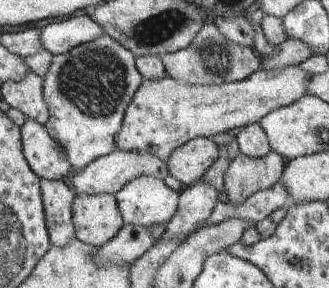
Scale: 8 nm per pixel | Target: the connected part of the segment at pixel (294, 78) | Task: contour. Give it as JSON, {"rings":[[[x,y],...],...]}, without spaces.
{"rings":[[[298,64],[276,68],[276,70],[260,68],[244,80],[219,85],[189,85],[174,80],[174,77],[168,75],[158,80],[146,79],[138,88],[125,112],[124,123],[116,136],[117,148],[126,152],[151,152],[163,161],[167,161],[174,150],[193,138],[208,138],[228,132],[233,128],[242,128],[242,126],[258,123],[269,112],[297,103],[298,100],[309,94],[309,84],[312,79],[313,75],[300,68]]]}

